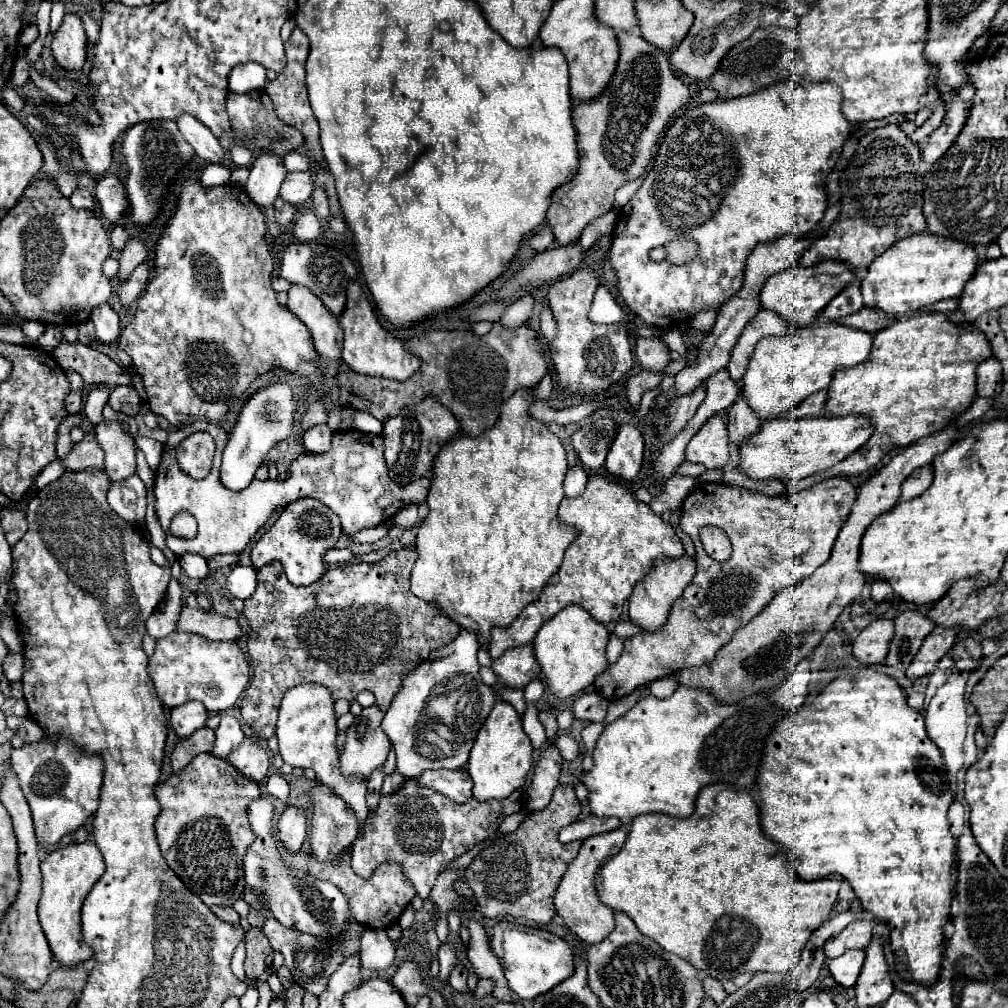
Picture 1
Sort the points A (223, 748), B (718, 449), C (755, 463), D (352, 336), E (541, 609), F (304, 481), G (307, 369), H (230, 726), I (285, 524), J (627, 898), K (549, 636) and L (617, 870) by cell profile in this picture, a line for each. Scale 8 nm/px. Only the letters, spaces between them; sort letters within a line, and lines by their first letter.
A H
B
C
D
E
F
G
I
J L
K

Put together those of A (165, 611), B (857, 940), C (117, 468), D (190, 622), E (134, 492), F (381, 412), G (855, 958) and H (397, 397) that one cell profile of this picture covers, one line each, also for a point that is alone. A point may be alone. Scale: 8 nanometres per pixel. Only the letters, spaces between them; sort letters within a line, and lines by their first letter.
A
B
C
D
E
F H
G

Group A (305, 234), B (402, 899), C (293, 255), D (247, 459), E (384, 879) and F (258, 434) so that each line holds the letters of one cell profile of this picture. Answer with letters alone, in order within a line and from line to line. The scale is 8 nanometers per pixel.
A
B E
C
D F

